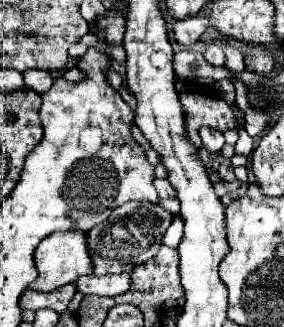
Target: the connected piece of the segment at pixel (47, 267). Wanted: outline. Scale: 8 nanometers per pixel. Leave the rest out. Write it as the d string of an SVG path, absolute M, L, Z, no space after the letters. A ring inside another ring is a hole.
M56 232L46 236L34 252L34 262L38 268L38 278L28 288L38 292L52 292L60 286L74 282L82 274L92 274L92 262L88 258L84 232Z

